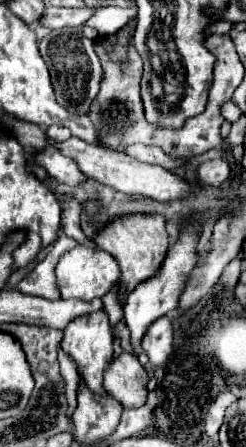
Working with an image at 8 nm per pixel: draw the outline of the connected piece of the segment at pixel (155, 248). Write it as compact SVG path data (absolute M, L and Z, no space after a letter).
M124 214L116 216L112 222L108 222L102 230L98 230L92 238L102 250L106 250L110 256L116 258L120 272L122 272L122 288L120 296L126 296L134 290L134 286L150 276L154 276L166 256L166 250L170 246L166 222L160 214Z

